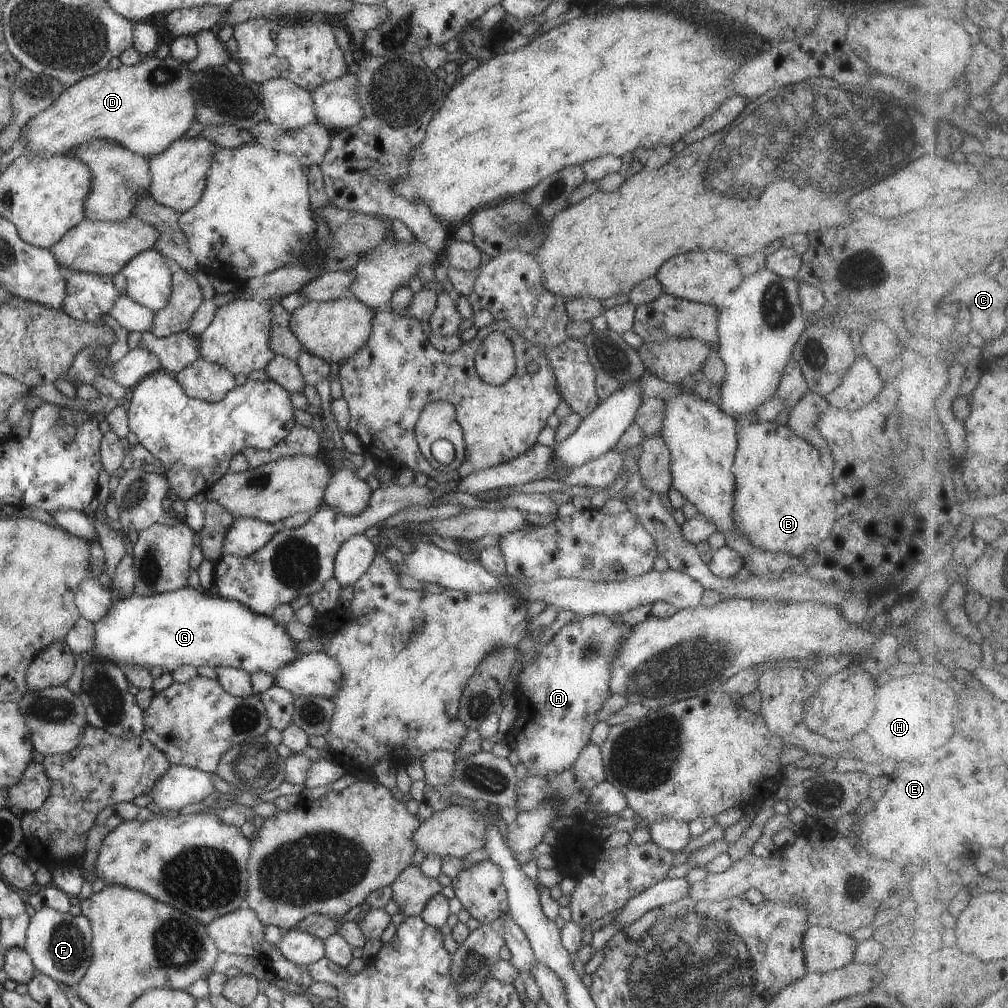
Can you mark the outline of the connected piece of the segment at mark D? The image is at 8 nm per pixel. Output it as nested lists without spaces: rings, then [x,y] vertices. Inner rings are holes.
[[[156,54],[147,55],[140,64],[122,65],[117,69],[104,69],[92,76],[84,77],[76,84],[66,87],[58,100],[50,108],[26,121],[24,140],[26,153],[38,155],[68,155],[80,144],[90,140],[110,140],[122,144],[134,154],[151,157],[168,148],[171,142],[184,137],[193,120],[196,120],[196,104],[192,89],[194,71],[188,68],[188,62],[176,60],[174,56],[158,58]]]

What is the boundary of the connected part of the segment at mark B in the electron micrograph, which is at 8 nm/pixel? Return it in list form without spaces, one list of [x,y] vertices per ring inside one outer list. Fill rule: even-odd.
[[[756,421],[739,425],[737,449],[732,472],[734,472],[734,522],[743,538],[755,549],[770,552],[786,552],[796,561],[802,552],[814,548],[826,540],[834,526],[835,486],[831,473],[822,467],[822,454],[816,446],[794,434],[790,428],[774,421]]]

